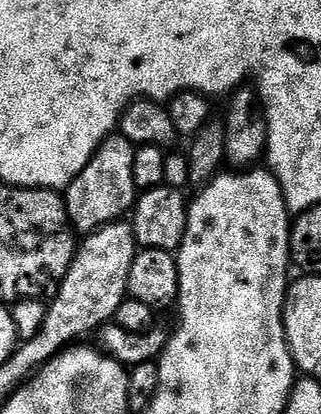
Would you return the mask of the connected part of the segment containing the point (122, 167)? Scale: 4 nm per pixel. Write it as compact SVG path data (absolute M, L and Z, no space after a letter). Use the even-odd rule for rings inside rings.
M114 133L102 141L91 161L87 161L83 173L64 188L65 208L74 232L90 235L107 223L124 220L132 212L139 198L139 188L135 185L136 152L137 147L126 135Z

